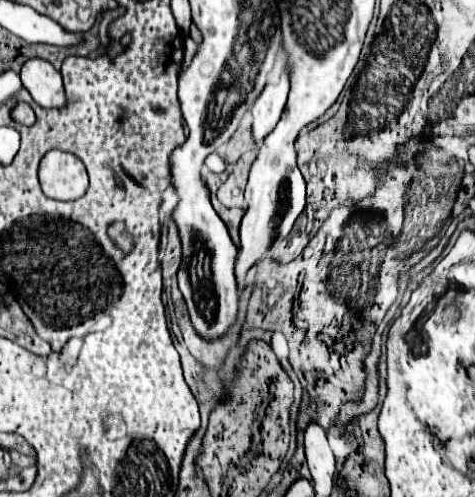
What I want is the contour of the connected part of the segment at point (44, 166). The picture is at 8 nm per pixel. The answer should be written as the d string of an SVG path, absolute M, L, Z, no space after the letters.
M50 151L40 161L38 179L48 197L72 201L86 193L88 174L84 163L70 153Z

